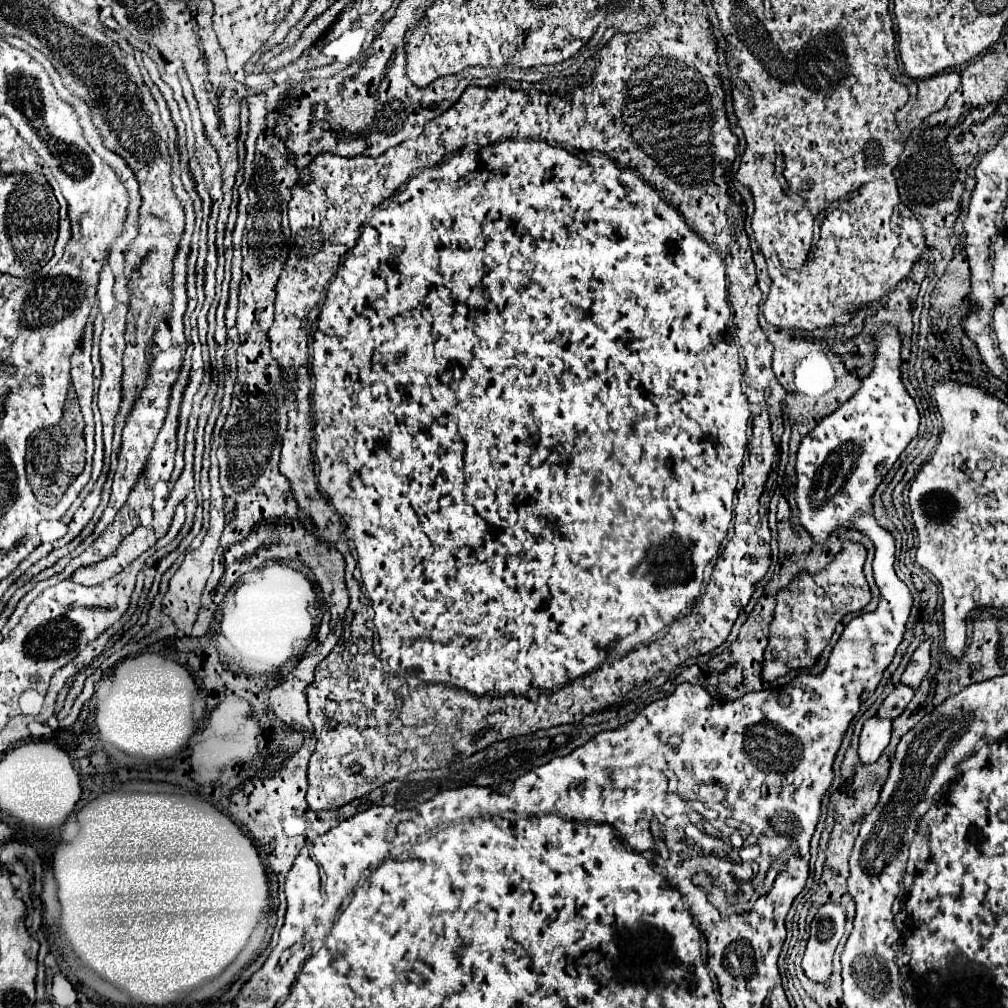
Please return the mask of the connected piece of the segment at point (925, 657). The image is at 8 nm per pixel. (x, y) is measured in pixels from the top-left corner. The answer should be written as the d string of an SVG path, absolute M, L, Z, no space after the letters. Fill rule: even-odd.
M926 638L924 642L920 642L920 646L916 648L916 652L912 654L912 660L910 664L906 666L904 674L902 674L902 682L912 686L914 690L918 690L922 678L928 674L930 670L930 646L932 646L932 638Z

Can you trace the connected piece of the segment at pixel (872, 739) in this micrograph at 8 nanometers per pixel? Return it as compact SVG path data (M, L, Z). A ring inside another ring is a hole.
M872 716L864 722L860 734L860 748L858 748L862 762L876 762L880 758L880 754L890 742L890 730L892 730L890 718Z

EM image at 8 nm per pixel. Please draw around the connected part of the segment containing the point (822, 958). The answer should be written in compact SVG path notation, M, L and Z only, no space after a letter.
M822 904L810 924L810 940L802 960L806 976L814 982L826 982L832 972L832 954L844 934L846 910L840 904Z

